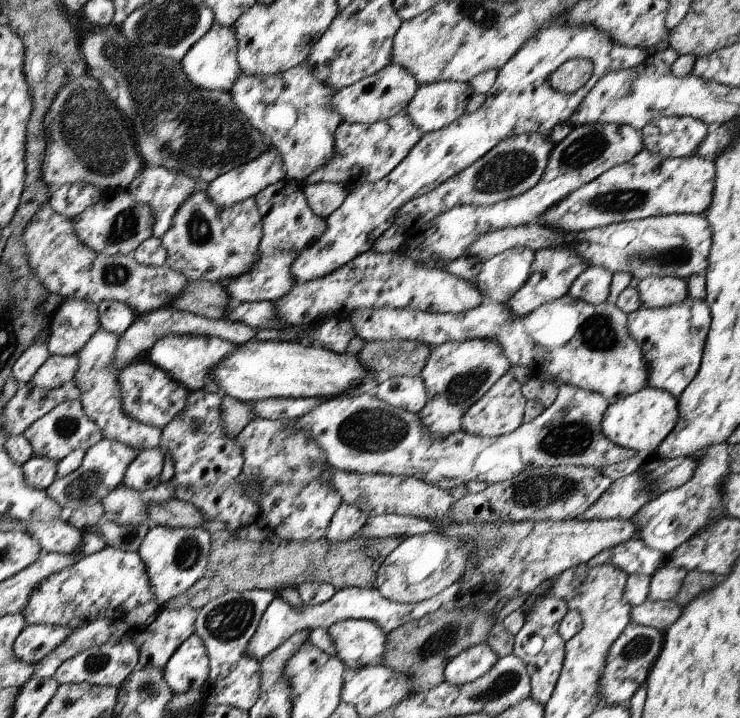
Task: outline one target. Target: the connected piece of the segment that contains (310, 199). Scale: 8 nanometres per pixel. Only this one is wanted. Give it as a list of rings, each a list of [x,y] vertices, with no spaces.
[[[308,183],[303,186],[303,193],[312,212],[323,219],[340,208],[350,191],[342,183]]]

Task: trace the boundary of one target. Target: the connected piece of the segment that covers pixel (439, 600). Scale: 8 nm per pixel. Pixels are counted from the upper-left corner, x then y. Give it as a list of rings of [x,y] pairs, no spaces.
[[[458,582],[451,584],[440,594],[418,604],[394,603],[384,598],[373,586],[371,588],[364,586],[344,587],[344,590],[336,591],[330,600],[314,606],[304,605],[302,609],[293,607],[290,603],[282,600],[278,593],[276,593],[276,596],[261,616],[261,622],[257,626],[256,632],[252,635],[246,647],[246,652],[250,657],[260,662],[268,653],[276,650],[298,631],[304,629],[311,629],[313,631],[318,627],[328,629],[331,624],[346,619],[366,619],[367,621],[375,622],[387,635],[399,626],[421,619],[425,614],[434,612],[441,606],[444,608],[449,606],[459,593],[459,586]]]

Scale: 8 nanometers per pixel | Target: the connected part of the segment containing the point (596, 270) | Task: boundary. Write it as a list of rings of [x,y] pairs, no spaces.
[[[590,265],[578,275],[567,294],[573,299],[597,305],[607,301],[612,279],[613,274],[603,267]]]

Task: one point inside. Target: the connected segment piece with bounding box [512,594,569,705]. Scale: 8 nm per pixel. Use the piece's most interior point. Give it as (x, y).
(538, 643)

